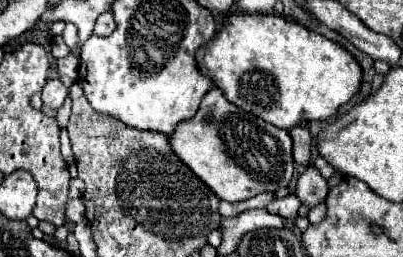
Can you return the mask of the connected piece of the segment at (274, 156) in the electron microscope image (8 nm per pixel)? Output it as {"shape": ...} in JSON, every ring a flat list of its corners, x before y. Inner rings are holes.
{"shape":[[211,88,205,94,197,114,191,120,181,122,177,126,177,132,171,136,171,144,173,144,173,152,177,152,177,156,181,156,181,160,195,172,195,176,199,176,225,202,243,202,261,192,277,192,279,188,289,186,289,182,293,178,295,162,293,162,293,154,291,154,293,140,291,140,289,132,253,116,253,114,241,112,241,108,229,104,225,100,225,96,221,96,219,88]]}

